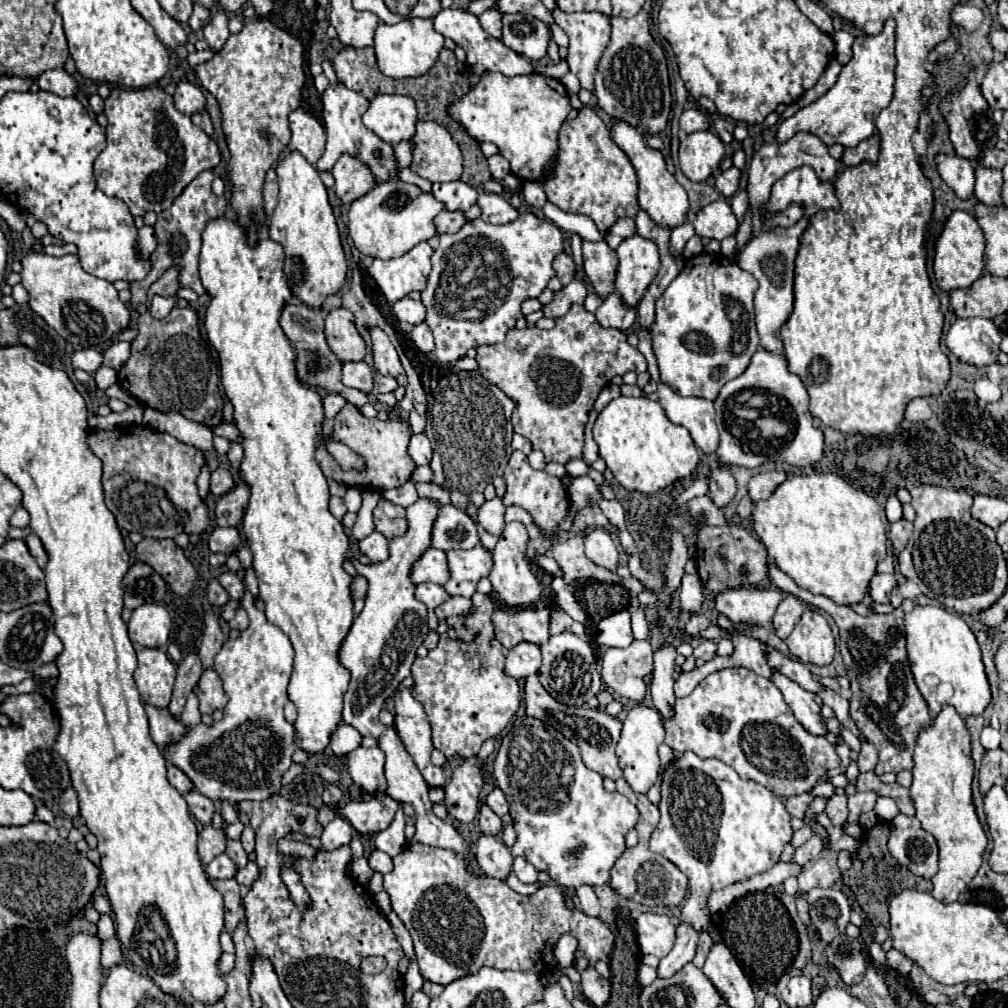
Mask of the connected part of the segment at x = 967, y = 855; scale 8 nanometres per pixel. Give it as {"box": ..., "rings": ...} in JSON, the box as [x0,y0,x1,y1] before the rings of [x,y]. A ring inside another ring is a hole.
{"box":[911,705,987,903],"rings":[[[945,705],[931,719],[931,725],[919,731],[911,771],[911,797],[917,809],[915,817],[919,819],[921,827],[937,839],[939,845],[939,871],[931,879],[931,893],[937,901],[951,903],[969,889],[987,847],[987,835],[975,815],[975,807],[971,801],[973,759],[969,729],[965,719],[959,717],[957,711],[951,709],[951,705]]]}

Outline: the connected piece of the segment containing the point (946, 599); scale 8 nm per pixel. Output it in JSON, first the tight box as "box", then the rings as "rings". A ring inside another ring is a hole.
{"box":[897,485,1007,613],"rings":[[[919,485],[911,489],[911,505],[917,513],[915,517],[915,531],[911,535],[911,541],[903,551],[899,551],[897,561],[899,561],[899,571],[903,577],[923,583],[927,589],[933,591],[935,601],[939,605],[949,607],[957,613],[977,613],[981,609],[991,607],[1005,591],[1007,585],[1007,569],[1005,569],[1005,557],[1001,547],[995,541],[995,531],[981,521],[971,517],[971,503],[973,497],[965,491],[955,491],[955,489],[945,489],[937,485]]]}

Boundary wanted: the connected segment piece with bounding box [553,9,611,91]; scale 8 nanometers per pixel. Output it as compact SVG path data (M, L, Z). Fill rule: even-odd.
M555 9L553 19L569 37L569 55L567 55L569 71L579 77L581 87L593 91L593 77L597 71L597 61L609 43L609 33L611 33L609 17L605 17L601 13L563 13L563 11Z

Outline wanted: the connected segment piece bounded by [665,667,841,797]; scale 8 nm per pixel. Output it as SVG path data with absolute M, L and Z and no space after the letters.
M745 667L723 669L707 676L701 681L691 695L675 701L675 715L671 721L665 721L665 743L677 753L693 751L699 757L713 757L731 765L739 777L753 779L775 795L793 797L811 791L821 775L829 769L841 765L841 759L825 737L815 737L795 721L789 705L783 701L781 691L771 683L771 679L761 677Z

